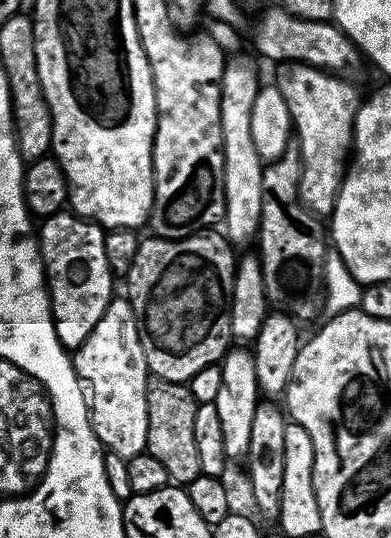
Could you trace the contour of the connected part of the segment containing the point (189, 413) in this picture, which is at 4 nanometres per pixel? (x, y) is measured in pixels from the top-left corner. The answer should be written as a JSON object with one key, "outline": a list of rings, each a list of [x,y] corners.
{"outline":[[[150,379],[146,383],[146,406],[148,407],[148,435],[145,452],[150,453],[164,466],[164,471],[168,471],[171,482],[186,487],[203,474],[200,467],[200,451],[196,451],[196,411],[199,402],[195,401],[189,384]]]}

